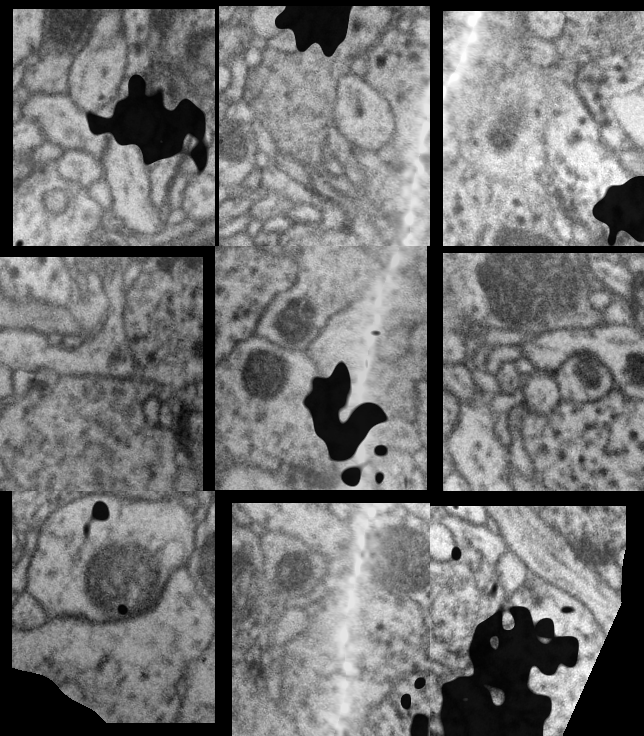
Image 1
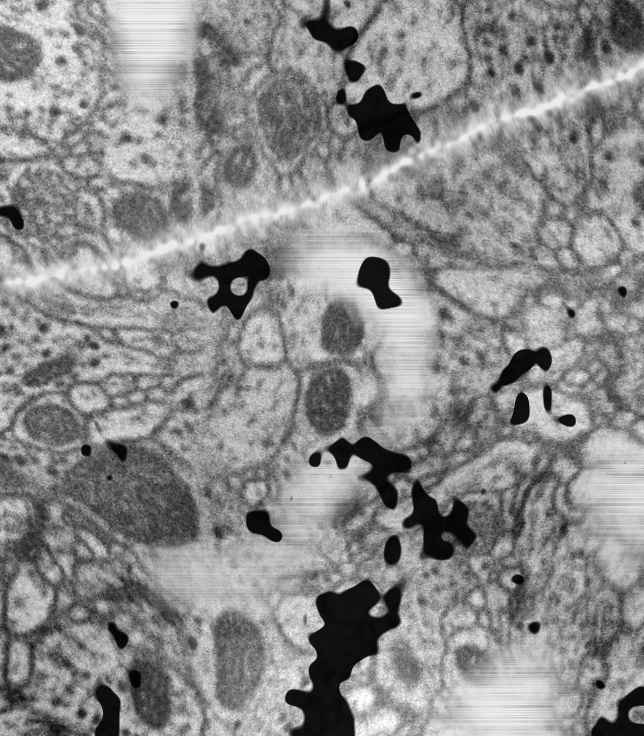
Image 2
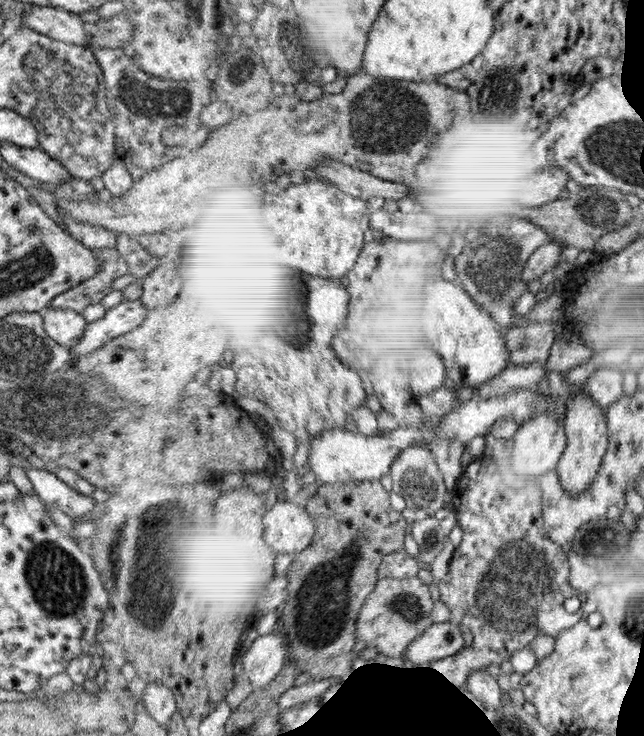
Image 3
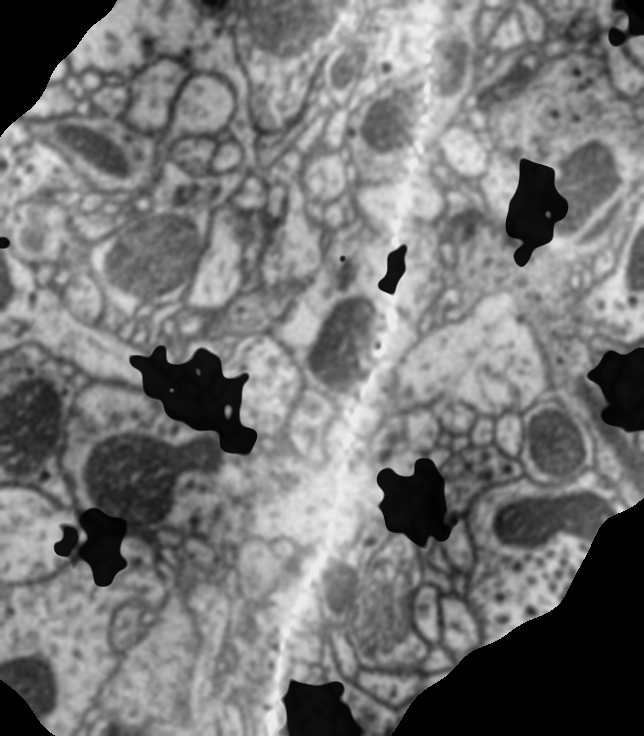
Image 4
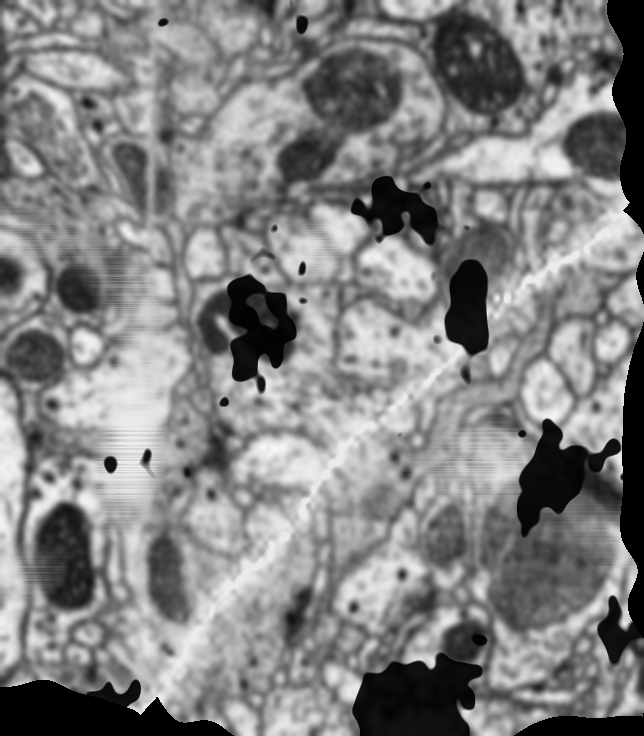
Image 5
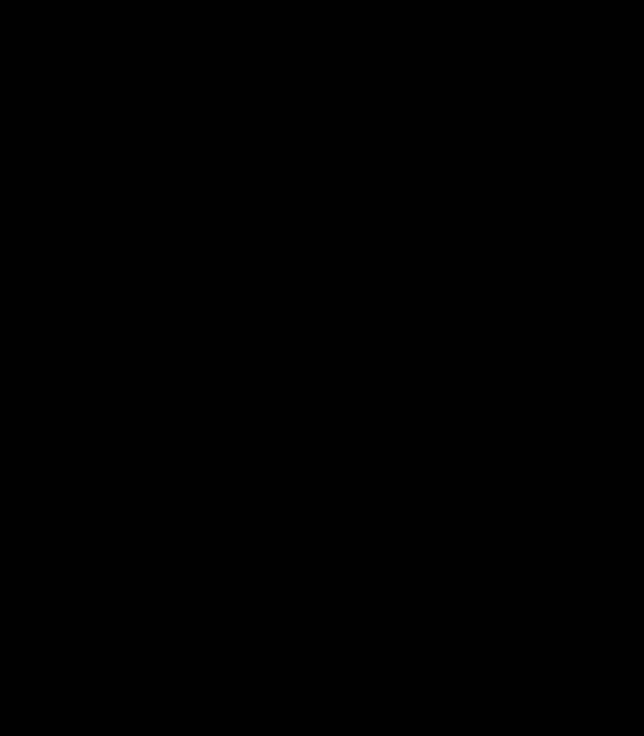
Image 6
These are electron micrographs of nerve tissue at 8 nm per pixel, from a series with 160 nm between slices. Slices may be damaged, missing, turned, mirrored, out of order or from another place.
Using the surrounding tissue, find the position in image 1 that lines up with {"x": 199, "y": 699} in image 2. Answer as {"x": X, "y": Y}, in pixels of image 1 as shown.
{"x": 566, "y": 100}

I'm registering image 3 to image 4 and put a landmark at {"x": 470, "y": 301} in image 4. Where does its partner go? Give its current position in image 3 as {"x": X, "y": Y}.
{"x": 201, "y": 393}

